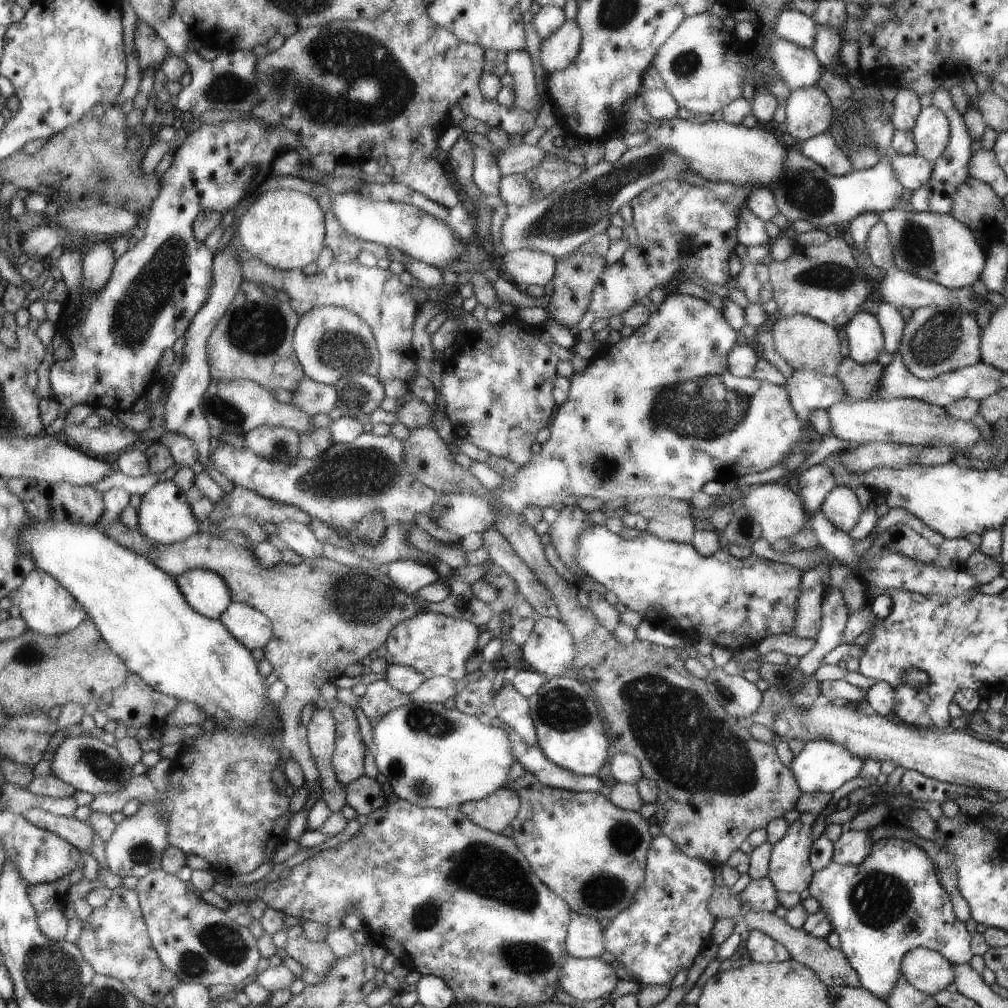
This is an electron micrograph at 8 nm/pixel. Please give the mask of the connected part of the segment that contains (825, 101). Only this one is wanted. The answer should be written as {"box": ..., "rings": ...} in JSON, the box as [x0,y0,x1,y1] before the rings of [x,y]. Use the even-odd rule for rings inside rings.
{"box":[784,84,832,142],"rings":[[[817,84],[792,90],[785,104],[784,132],[802,142],[826,133],[832,122],[832,107],[828,95]]]}

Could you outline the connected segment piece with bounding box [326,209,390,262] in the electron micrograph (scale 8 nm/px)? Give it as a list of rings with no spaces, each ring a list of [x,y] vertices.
[[[331,209],[326,211],[326,222],[328,223],[326,246],[335,253],[337,260],[342,262],[358,261],[358,256],[362,256],[362,252],[366,252],[366,250],[372,252],[377,259],[390,258],[388,247],[385,245],[363,241],[346,232],[342,220],[338,220],[338,216],[334,215]]]

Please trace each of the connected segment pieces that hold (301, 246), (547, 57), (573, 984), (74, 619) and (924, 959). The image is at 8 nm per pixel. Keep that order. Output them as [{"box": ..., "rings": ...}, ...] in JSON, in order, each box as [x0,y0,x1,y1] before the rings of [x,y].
[{"box":[238,189,324,271],"rings":[[[276,189],[263,193],[245,208],[238,224],[241,245],[264,264],[289,271],[316,261],[324,250],[324,212],[309,194],[292,189]]]},{"box":[540,19,583,73],"rings":[[[574,19],[566,22],[541,42],[540,64],[546,73],[561,71],[572,64],[581,48],[583,34]]]},{"box":[560,958,616,1000],"rings":[[[569,958],[561,968],[560,988],[578,1000],[607,998],[616,988],[616,970],[603,959]]]},{"box":[15,569,88,635],"rings":[[[36,569],[17,590],[15,603],[20,608],[22,620],[28,629],[43,635],[59,635],[74,630],[88,618],[88,610],[73,596],[57,578]]]},{"box":[900,947,955,996],"rings":[[[924,947],[910,949],[901,960],[900,971],[916,990],[928,996],[953,988],[955,968],[939,952]]]}]

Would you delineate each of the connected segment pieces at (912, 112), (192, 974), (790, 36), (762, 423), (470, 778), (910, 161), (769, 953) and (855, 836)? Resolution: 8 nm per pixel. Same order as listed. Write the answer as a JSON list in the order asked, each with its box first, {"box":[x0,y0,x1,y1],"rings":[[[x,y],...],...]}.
[{"box":[888,87,920,131],"rings":[[[898,87],[897,94],[890,102],[893,110],[888,120],[895,129],[911,131],[920,114],[920,98],[907,87]]]},{"box":[136,868,260,986],"rings":[[[162,868],[143,876],[136,888],[141,910],[148,921],[149,935],[166,968],[177,973],[182,983],[216,986],[238,985],[258,968],[260,954],[256,938],[247,926],[236,924],[224,910],[206,903],[186,883]]]},{"box":[771,8,817,48],"rings":[[[786,8],[777,16],[771,38],[774,40],[780,37],[802,48],[812,48],[817,26],[817,22],[806,13],[796,8]]]},{"box":[431,292,806,537],"rings":[[[674,292],[666,294],[664,301],[658,305],[655,312],[651,312],[646,324],[639,326],[631,336],[620,338],[612,345],[606,344],[603,349],[598,350],[593,359],[581,372],[574,371],[571,375],[571,387],[567,394],[567,399],[560,405],[552,420],[549,428],[551,438],[541,444],[539,454],[532,456],[529,463],[514,476],[508,479],[503,478],[503,483],[498,489],[493,489],[482,495],[457,495],[450,493],[443,495],[433,508],[431,518],[442,530],[453,532],[460,537],[469,534],[482,534],[488,531],[497,522],[500,511],[510,511],[522,513],[526,507],[536,505],[542,510],[544,507],[552,507],[555,511],[562,509],[563,500],[567,496],[601,498],[604,501],[616,500],[616,498],[645,499],[646,497],[668,497],[670,499],[685,500],[691,502],[692,496],[702,490],[702,486],[708,481],[718,481],[718,478],[737,479],[753,472],[768,470],[776,464],[782,462],[784,458],[794,453],[792,448],[796,444],[801,444],[803,430],[806,428],[805,421],[798,416],[793,407],[792,398],[784,386],[775,385],[768,381],[761,381],[754,377],[737,377],[729,371],[728,356],[729,352],[736,346],[736,342],[742,339],[739,332],[736,332],[729,321],[722,316],[714,306],[710,306],[704,299],[683,295]]]},{"box":[372,700,514,809],"rings":[[[412,700],[406,706],[394,709],[372,726],[376,766],[392,786],[399,799],[418,807],[445,809],[476,802],[506,787],[508,770],[514,764],[513,741],[509,730],[482,724],[480,718],[458,709],[447,709],[443,703],[421,703]]]},{"box":[889,151,934,191],"rings":[[[892,151],[891,153],[892,156],[889,159],[892,161],[894,172],[905,188],[913,191],[929,181],[934,163],[916,154],[903,155]]]},{"box":[742,929,791,964],"rings":[[[750,929],[748,938],[742,943],[742,951],[748,960],[762,964],[779,963],[791,959],[782,944],[760,929]]]},{"box":[833,831,873,865],"rings":[[[867,831],[843,832],[833,841],[833,861],[840,865],[860,864],[873,851],[873,844],[866,838]]]}]

